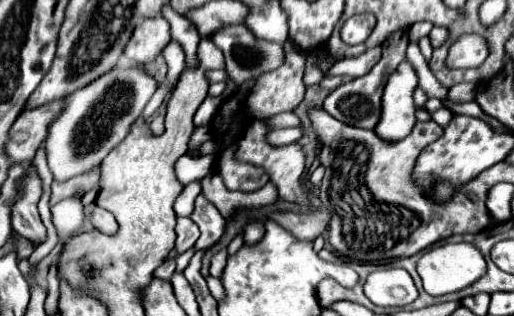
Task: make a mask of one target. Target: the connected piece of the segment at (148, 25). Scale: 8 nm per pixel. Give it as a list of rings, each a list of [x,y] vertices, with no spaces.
[[[161,16],[149,18],[147,22],[135,28],[135,34],[127,44],[125,56],[137,64],[147,64],[147,62],[153,62],[163,52],[167,42],[171,42],[169,22]]]

